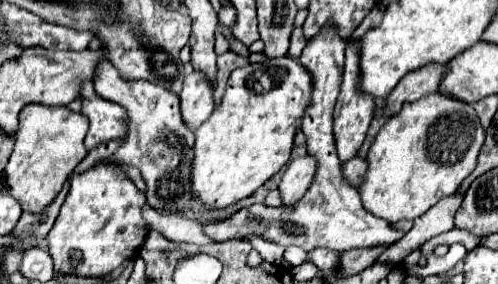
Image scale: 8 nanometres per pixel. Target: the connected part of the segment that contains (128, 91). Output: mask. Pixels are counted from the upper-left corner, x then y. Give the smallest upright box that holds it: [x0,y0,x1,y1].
[76,59,194,215]

